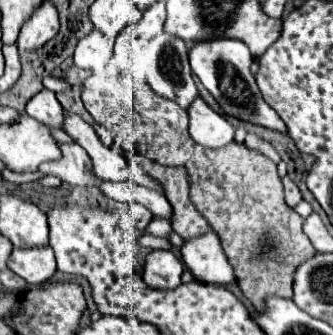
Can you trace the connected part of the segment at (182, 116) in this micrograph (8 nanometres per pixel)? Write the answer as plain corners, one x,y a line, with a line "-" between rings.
136,23
130,24
134,24
134,28
126,28
128,50
132,54
130,60
118,60
118,56
113,54
106,64
102,64
101,68
95,68
92,71
78,68
74,64
74,68
62,76
71,89
55,93
57,100
65,110
81,117
89,115
93,123
98,122
98,124
106,126
113,136
111,149
121,156
126,158
126,154
136,152
162,164
162,166
184,166
188,172
188,180
190,180
190,202
206,218
210,228
218,234
224,254
226,254
230,266
234,268
234,276
236,276
238,288
242,290
244,298
250,300
256,310
264,308
264,298
268,294
290,298
292,296
292,280
294,280
292,276
294,276
296,266
302,260
314,256
316,250
310,244
308,236
302,232
302,216
298,216
284,202
282,180
276,172
276,164
270,158
262,156
258,150
252,150
246,144
240,144
236,140
232,140
230,144
226,144
222,148
206,148
206,146
200,146
194,140
190,140
188,112
184,108
178,108
178,104
174,104
172,100
158,96
156,84
162,78
162,74
146,74
144,72
144,52
146,52
146,46
152,38
146,40
144,28
136,28

